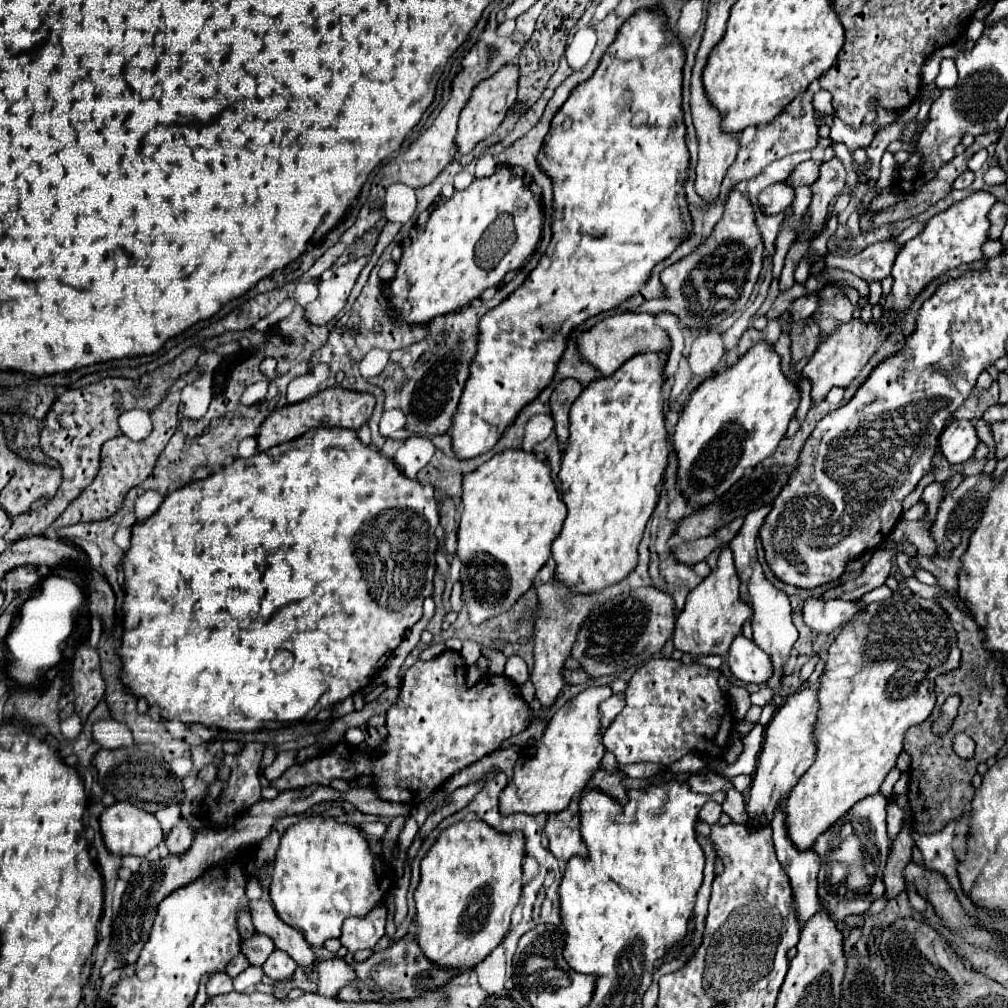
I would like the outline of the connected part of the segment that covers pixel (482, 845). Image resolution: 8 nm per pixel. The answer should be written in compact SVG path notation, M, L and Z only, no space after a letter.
M482 819L456 821L444 829L436 843L422 859L422 879L414 893L416 899L416 941L424 955L442 967L474 967L478 965L508 933L510 915L522 893L522 859L526 857L524 833L500 833Z

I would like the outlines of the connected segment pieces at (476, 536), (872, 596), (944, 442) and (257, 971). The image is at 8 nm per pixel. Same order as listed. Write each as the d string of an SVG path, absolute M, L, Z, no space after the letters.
M504 449L464 477L456 553L462 561L460 579L464 587L464 599L468 603L470 621L474 625L508 611L516 603L516 599L532 587L538 569L550 557L550 545L554 543L556 535L560 535L564 515L566 507L550 477L550 465L546 461L540 461L534 453L526 453L522 449Z
M882 585L882 587L878 587L868 592L860 599L858 599L856 602L861 604L861 606L865 608L872 602L885 601L886 599L889 599L892 595L893 591L888 586Z
M954 419L940 435L940 451L950 463L964 463L974 455L978 433L968 419Z
M250 965L246 971L242 971L242 973L234 979L234 989L240 991L240 993L244 993L244 991L252 989L254 985L258 985L258 983L262 981L262 977L264 977L262 967L254 967L254 965Z

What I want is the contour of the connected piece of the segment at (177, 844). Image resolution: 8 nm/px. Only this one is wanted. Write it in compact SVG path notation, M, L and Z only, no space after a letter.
M180 817L180 821L172 827L172 831L166 835L166 847L172 855L180 855L182 851L186 851L190 847L194 839L194 831L188 825L188 819Z

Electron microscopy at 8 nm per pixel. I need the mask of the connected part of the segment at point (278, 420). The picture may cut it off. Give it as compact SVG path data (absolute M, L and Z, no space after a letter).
M328 387L310 399L304 399L300 403L286 405L282 409L272 411L260 427L258 449L266 451L268 447L274 447L284 441L292 441L292 439L300 437L302 433L316 429L316 427L358 429L360 425L364 425L370 419L374 405L376 405L376 397L372 393L358 393L358 391L350 391L350 389L342 389L342 387Z

